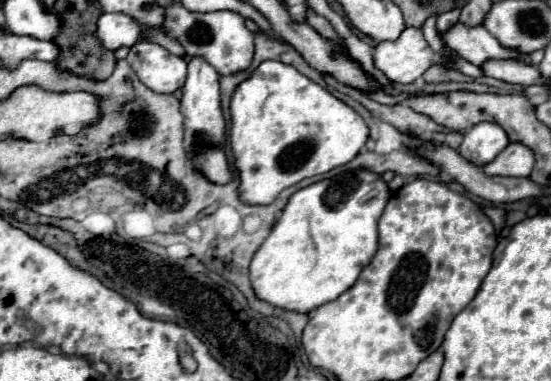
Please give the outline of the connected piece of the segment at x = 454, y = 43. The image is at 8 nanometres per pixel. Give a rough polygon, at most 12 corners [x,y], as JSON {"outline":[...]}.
{"outline":[[457,22],[441,38],[475,66],[519,58],[483,26]]}

